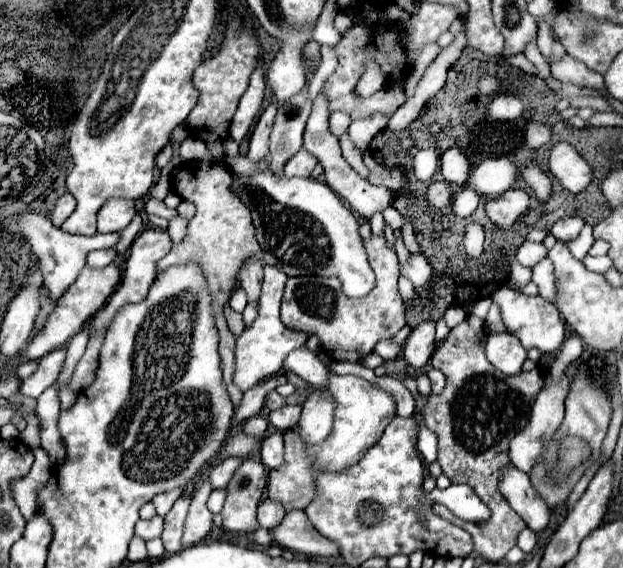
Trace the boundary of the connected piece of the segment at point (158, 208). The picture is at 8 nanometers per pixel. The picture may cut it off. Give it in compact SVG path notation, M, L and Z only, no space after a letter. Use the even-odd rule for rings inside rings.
M152 196L146 198L146 212L148 212L148 214L162 216L162 218L166 218L166 220L170 220L170 218L174 218L174 216L178 214L176 210L166 208L166 204L164 204L162 200L156 200L156 198L152 198Z

